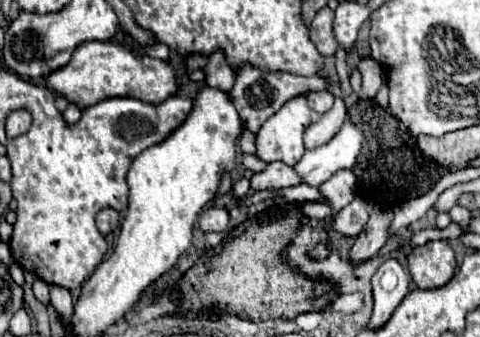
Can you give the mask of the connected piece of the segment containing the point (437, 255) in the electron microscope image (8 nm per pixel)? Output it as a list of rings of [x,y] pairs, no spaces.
[[[428,241],[408,255],[408,271],[420,289],[438,289],[452,279],[456,257],[448,241]]]

